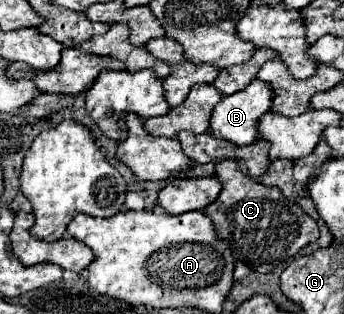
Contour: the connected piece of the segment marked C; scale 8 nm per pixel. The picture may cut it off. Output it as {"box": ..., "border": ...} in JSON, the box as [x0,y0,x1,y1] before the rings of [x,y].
{"box":[206,159,318,273],"border":[[[234,159],[218,163],[216,177],[224,189],[218,199],[206,207],[206,213],[214,217],[212,221],[218,237],[222,237],[234,257],[246,263],[252,271],[270,273],[278,263],[292,259],[302,247],[318,239],[316,221],[308,217],[300,205],[284,197],[278,187],[268,187],[248,177]]]}

